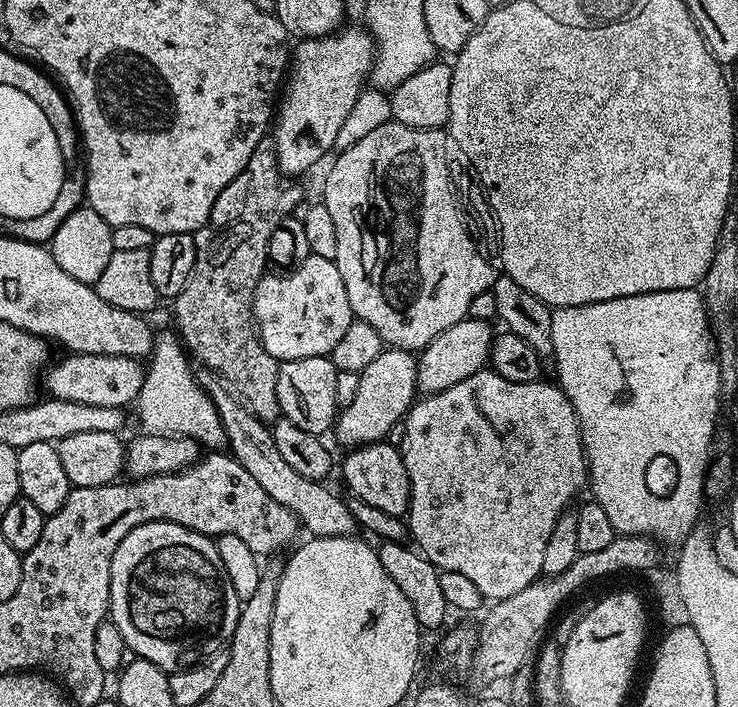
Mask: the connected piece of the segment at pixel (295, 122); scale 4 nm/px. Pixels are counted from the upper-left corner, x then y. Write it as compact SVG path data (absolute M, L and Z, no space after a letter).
M364 26L347 28L339 34L301 39L297 43L300 45L291 49L286 83L274 116L276 163L289 177L310 171L328 151L336 148L342 122L346 122L354 102L358 102L358 94L369 83L376 54L372 33Z

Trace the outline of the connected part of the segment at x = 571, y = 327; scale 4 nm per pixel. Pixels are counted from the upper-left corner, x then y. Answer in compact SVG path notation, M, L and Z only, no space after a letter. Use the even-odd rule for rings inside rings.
M695 287L690 288L661 288L653 290L646 294L634 294L633 296L613 296L611 300L603 300L602 302L594 302L593 304L583 304L582 306L570 306L569 308L558 308L552 314L552 337L554 338L554 358L556 366L554 369L555 375L558 374L558 383L561 390L566 394L566 398L570 398L570 402L576 411L576 417L580 423L580 436L584 440L584 454L588 458L588 475L590 477L590 492L594 495L595 503L602 506L602 510L606 510L606 515L610 517L610 526L614 526L614 530L621 536L651 536L657 541L665 542L669 540L673 546L679 545L684 537L690 534L690 530L696 527L701 519L700 507L706 504L704 495L704 478L708 474L708 466L712 452L712 431L716 428L716 415L720 412L720 396L722 397L722 385L720 383L720 361L716 355L718 352L717 345L714 343L714 337L710 327L708 318L708 309L704 307L704 297ZM655 460L660 460L656 464L656 468L660 472L672 471L669 476L656 476L656 470L651 466Z

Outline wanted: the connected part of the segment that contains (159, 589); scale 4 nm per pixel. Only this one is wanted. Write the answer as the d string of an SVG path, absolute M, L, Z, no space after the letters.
M155 520L130 530L130 534L126 534L126 538L122 538L122 542L118 542L118 550L114 550L114 558L110 562L111 623L116 624L118 630L122 630L124 646L129 653L135 654L139 659L154 662L154 666L158 666L164 672L171 674L179 672L182 668L193 667L211 656L212 653L221 651L234 634L234 626L238 622L241 603L238 594L234 594L234 586L230 586L230 578L226 578L226 570L222 566L222 558L218 558L216 541L211 536L203 536L201 532L183 528L169 520Z

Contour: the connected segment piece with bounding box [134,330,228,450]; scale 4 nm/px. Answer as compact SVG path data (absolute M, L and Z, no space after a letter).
M169 330L155 337L150 363L147 365L142 382L142 390L136 396L134 409L145 433L149 436L188 436L208 450L220 450L227 445L228 439L220 421L218 410L208 393L203 392L196 381L193 365L188 365L190 356L182 347L182 341L175 331Z

